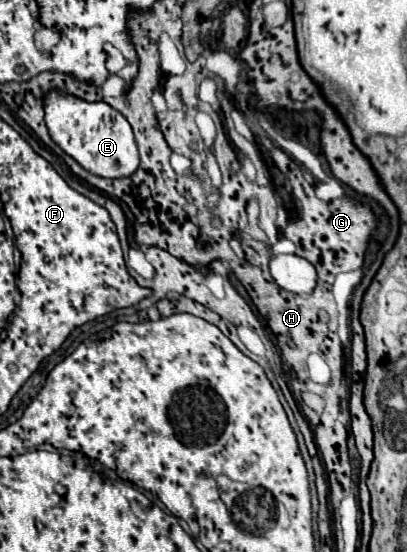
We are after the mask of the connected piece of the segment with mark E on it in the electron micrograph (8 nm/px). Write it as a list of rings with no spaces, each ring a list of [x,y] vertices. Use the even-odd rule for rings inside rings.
[[[52,90],[44,96],[44,122],[52,140],[82,168],[102,178],[126,178],[138,170],[140,158],[128,120],[106,102],[86,102]]]

